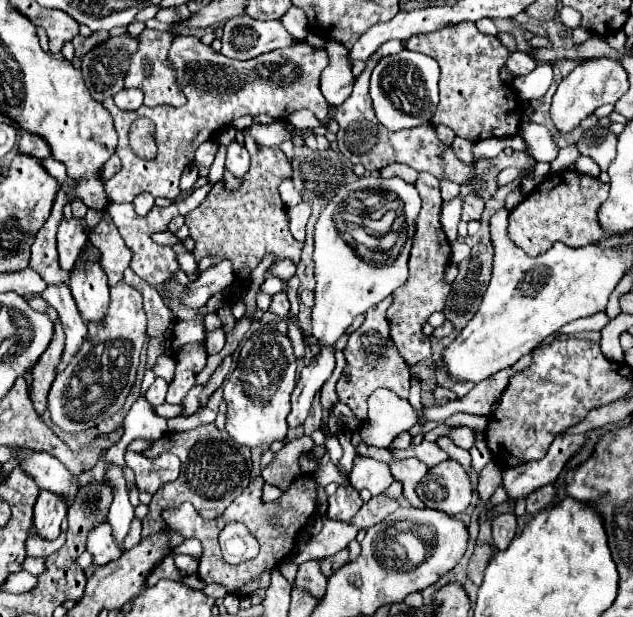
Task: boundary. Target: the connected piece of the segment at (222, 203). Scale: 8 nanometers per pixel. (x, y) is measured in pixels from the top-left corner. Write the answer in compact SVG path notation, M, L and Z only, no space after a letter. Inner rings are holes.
M257 146L257 154L251 156L251 170L241 178L237 190L227 190L221 180L213 186L205 202L185 216L185 226L195 242L195 260L209 256L213 258L213 266L221 260L229 260L235 280L239 270L257 268L267 254L273 254L279 260L291 258L291 262L299 264L303 244L291 236L287 210L279 196L279 184L291 176L291 162L279 146Z

